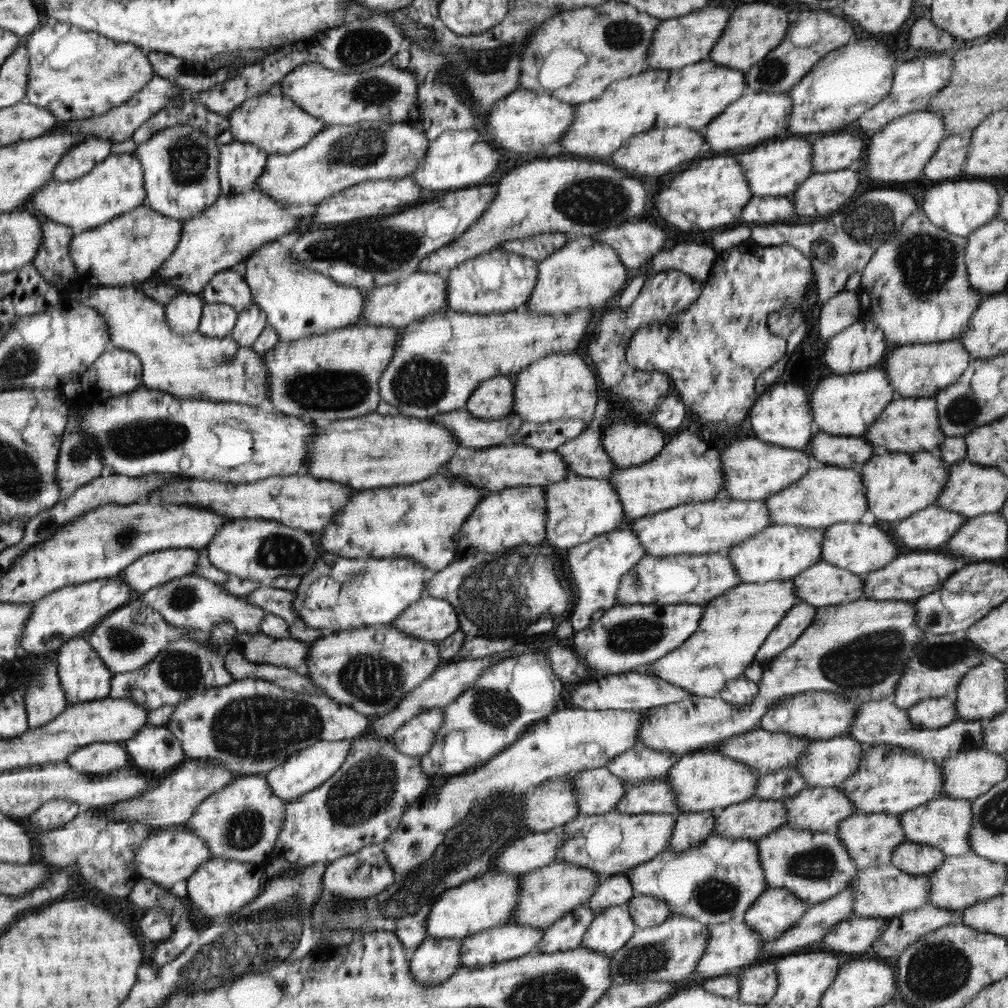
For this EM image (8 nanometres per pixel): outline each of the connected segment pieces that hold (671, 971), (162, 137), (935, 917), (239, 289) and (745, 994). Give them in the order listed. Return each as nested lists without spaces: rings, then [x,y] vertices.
[[[674,913],[658,926],[637,928],[632,938],[611,956],[611,977],[613,984],[628,984],[651,980],[676,984],[684,978],[695,976],[698,961],[702,958],[710,938],[709,928],[699,920]]]
[[[177,124],[159,130],[133,153],[143,164],[148,206],[164,216],[185,222],[216,203],[218,184],[218,148],[216,140],[202,135],[189,124]]]
[[[927,902],[914,911],[890,918],[889,927],[873,942],[870,950],[874,950],[876,956],[882,956],[882,960],[897,957],[929,932],[953,923],[952,911],[936,908]]]
[[[232,270],[219,272],[200,293],[208,304],[229,304],[238,314],[246,311],[253,304],[252,290],[244,276]]]
[[[767,963],[749,966],[739,976],[740,990],[737,994],[743,1003],[766,1005],[778,988],[778,975],[775,964]]]

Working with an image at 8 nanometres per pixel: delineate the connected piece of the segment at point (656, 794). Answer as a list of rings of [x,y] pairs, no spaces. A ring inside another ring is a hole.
[[[652,780],[638,785],[630,785],[626,795],[618,803],[614,811],[627,815],[671,814],[677,816],[681,810],[676,808],[676,794],[672,792],[670,783],[663,780]]]

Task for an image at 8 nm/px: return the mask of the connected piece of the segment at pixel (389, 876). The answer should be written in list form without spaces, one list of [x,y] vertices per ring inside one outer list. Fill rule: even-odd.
[[[381,844],[362,847],[358,852],[326,865],[322,877],[323,888],[330,891],[334,897],[340,897],[344,900],[364,901],[370,899],[370,897],[388,889],[394,882],[394,868],[390,866]]]

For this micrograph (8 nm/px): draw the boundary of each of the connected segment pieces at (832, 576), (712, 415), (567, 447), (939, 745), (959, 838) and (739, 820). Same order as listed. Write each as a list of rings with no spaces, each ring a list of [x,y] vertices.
[[[820,560],[794,578],[795,593],[800,602],[817,609],[854,602],[863,598],[863,576],[837,568]]]
[[[751,240],[741,242],[734,248],[718,253],[700,297],[672,321],[675,328],[670,329],[668,323],[656,321],[635,332],[625,352],[625,361],[638,370],[658,370],[668,374],[674,381],[676,394],[692,410],[694,420],[704,425],[716,422],[740,424],[749,417],[749,410],[757,399],[756,379],[781,360],[786,352],[786,340],[770,332],[767,317],[788,305],[800,310],[806,294],[813,288],[814,278],[815,272],[809,258],[793,246],[765,247]]]
[[[600,396],[594,408],[594,420],[580,436],[554,450],[566,461],[570,473],[593,479],[613,476],[617,466],[606,454],[601,441],[601,426],[607,421],[610,405]]]
[[[886,699],[857,705],[857,715],[849,728],[847,736],[868,745],[889,744],[916,752],[916,756],[939,762],[947,756],[956,756],[964,751],[980,749],[983,746],[983,720],[956,720],[936,730],[915,729],[909,714]]]
[[[939,797],[930,803],[916,807],[899,815],[906,842],[926,844],[941,850],[945,855],[960,856],[971,851],[970,829],[972,829],[972,801]]]
[[[749,799],[716,812],[716,816],[712,835],[753,841],[779,830],[787,820],[782,799]]]

